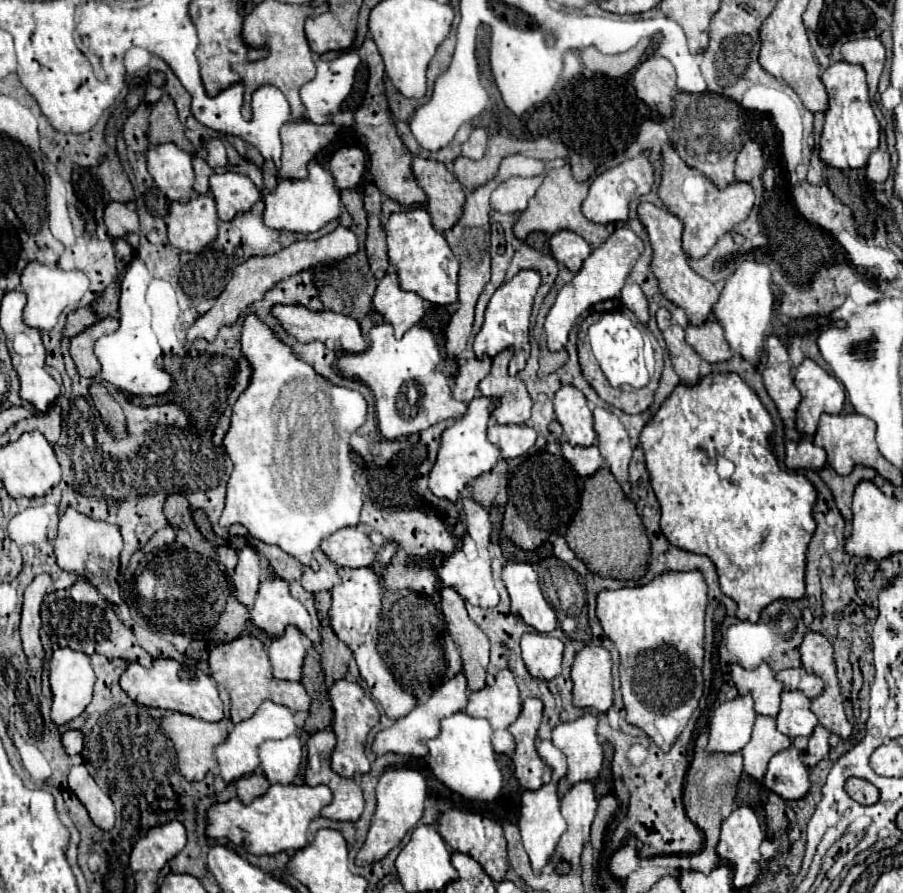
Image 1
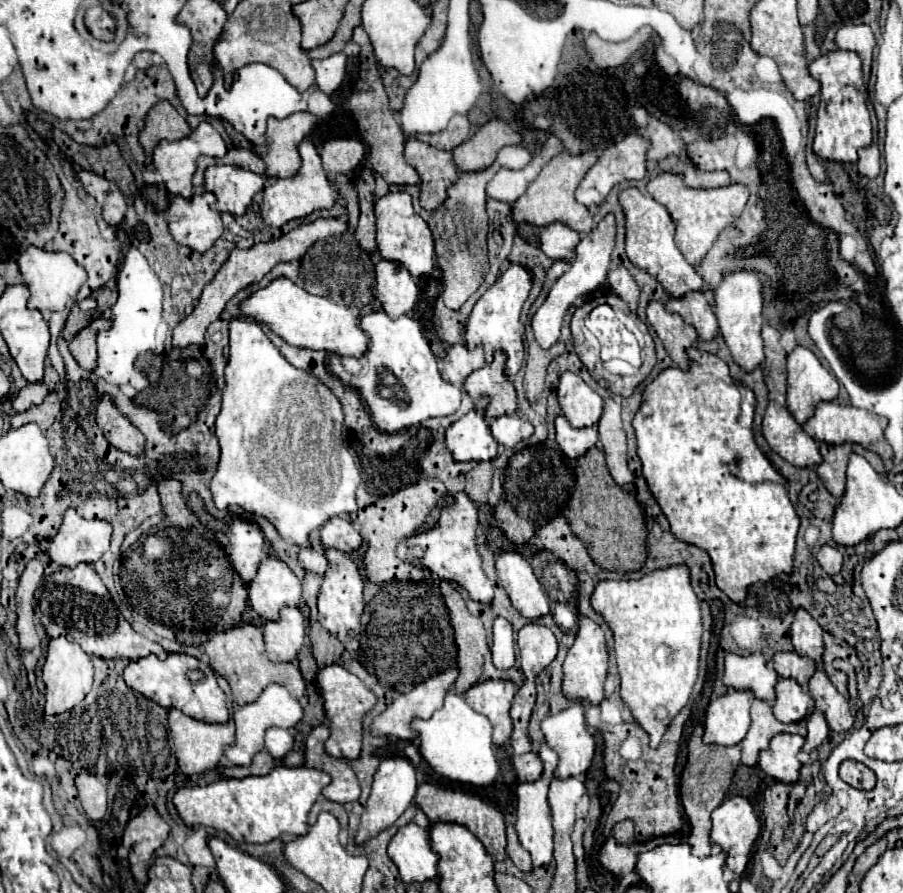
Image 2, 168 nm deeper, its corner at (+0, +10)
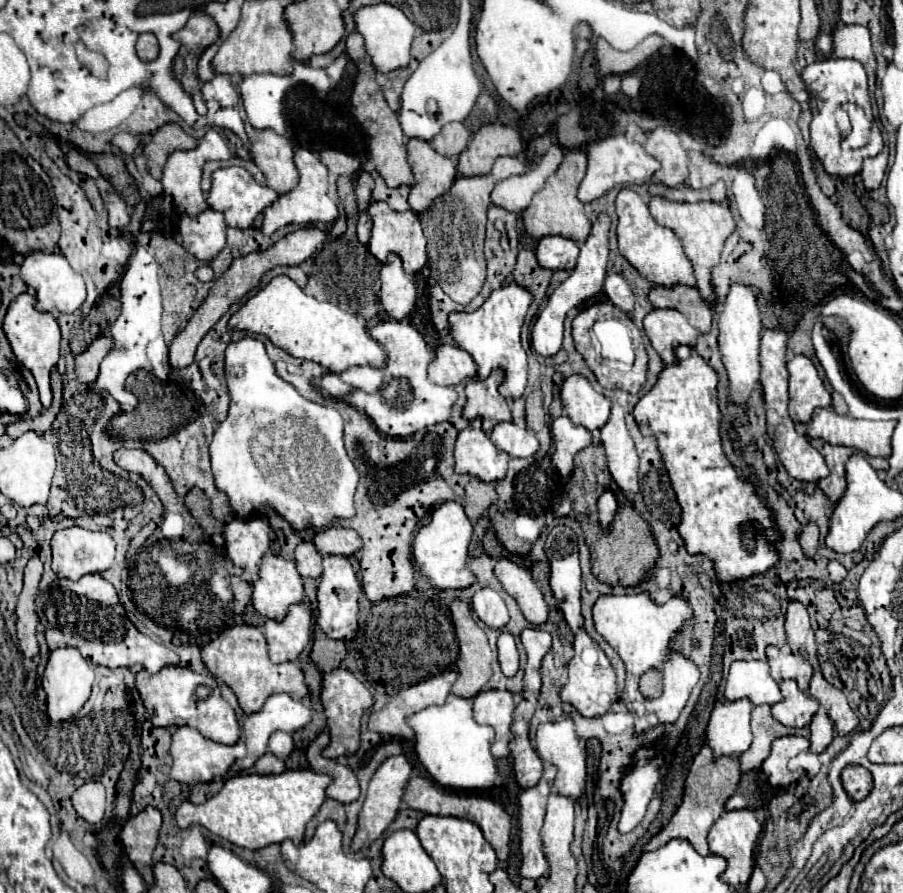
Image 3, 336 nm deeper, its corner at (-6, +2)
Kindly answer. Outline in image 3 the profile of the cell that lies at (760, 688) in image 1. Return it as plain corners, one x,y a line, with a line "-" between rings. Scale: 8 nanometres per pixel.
733,661
729,667
725,699
735,701
747,697
753,705
773,705
781,701
779,685
769,673
767,661

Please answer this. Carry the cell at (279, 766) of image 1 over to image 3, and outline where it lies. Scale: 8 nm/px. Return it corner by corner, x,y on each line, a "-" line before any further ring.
275,731
271,737
269,737
269,751
279,757
279,759
285,759
291,751
293,751
293,739
289,733
283,733
283,731

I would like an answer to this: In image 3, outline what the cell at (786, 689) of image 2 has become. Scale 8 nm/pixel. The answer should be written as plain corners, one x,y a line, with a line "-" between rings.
793,679
781,681
779,689
781,689
781,695
783,695
783,701
779,701
771,707
773,717
779,723
787,725
787,727
805,727
805,725
809,725
813,715
819,709
819,703
813,697
809,697
807,693
803,693
795,685

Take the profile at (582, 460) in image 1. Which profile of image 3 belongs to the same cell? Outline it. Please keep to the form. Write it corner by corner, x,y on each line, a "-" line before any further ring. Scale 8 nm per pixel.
561,415
551,423
551,433
555,443
551,463
561,477
569,477
573,471
573,457
579,449
591,445
591,433
579,425
573,425
567,415

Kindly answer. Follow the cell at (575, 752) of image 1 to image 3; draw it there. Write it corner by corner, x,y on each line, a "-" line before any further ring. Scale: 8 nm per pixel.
563,719
563,721
553,721
553,723
543,723
537,727
537,755
543,761
549,761
557,767
557,777
555,777
555,791
559,795
565,795
569,799
577,799
583,789
585,789
585,749
581,747
575,729
573,729
573,721
571,719

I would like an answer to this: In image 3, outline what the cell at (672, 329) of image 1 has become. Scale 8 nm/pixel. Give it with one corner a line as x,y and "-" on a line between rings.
653,309
645,315
643,327
653,349
667,365
677,361
673,355
677,345
695,347
699,335
699,331
691,327
685,315
681,315
677,309

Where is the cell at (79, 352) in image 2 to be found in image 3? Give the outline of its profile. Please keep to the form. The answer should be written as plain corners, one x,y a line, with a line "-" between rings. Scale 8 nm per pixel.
99,337
83,353
75,355
75,371
77,371
79,383
91,385
97,379
99,363
111,351
111,347
113,347
113,341
109,337

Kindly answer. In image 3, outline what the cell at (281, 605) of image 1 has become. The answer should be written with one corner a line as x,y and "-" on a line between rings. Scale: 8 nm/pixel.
267,553
261,559
259,581
253,583
253,607
273,621
283,621
287,607
301,603
303,583
293,561

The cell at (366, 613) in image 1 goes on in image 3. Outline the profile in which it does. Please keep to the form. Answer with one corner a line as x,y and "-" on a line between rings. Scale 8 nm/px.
325,555
323,557
323,575
319,577
319,587
317,587
317,625
323,629
325,635
341,641
349,641
355,637
357,631
357,615
359,615
359,599
361,585
357,581
357,575
349,563
347,557
339,555

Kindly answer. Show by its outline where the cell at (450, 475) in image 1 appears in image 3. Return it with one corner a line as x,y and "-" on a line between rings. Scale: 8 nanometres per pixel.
467,427
455,443
455,471
495,483
505,479
507,461
479,427

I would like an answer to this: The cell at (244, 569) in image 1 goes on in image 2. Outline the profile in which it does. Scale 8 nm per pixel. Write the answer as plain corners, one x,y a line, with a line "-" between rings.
237,519
231,525
229,547
231,547
229,559
235,567
235,571
239,573
243,583
249,585
253,581
253,577
257,575
259,561
263,559
263,553
265,553
263,531
253,523

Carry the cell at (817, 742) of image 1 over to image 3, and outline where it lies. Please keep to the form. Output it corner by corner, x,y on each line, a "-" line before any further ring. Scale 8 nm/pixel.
821,707
815,717
811,719
809,723
809,741
811,741
811,747
809,751
811,753
821,753
827,749
827,745
833,741
833,735
835,735
835,729
833,729
833,721
829,719
827,711

